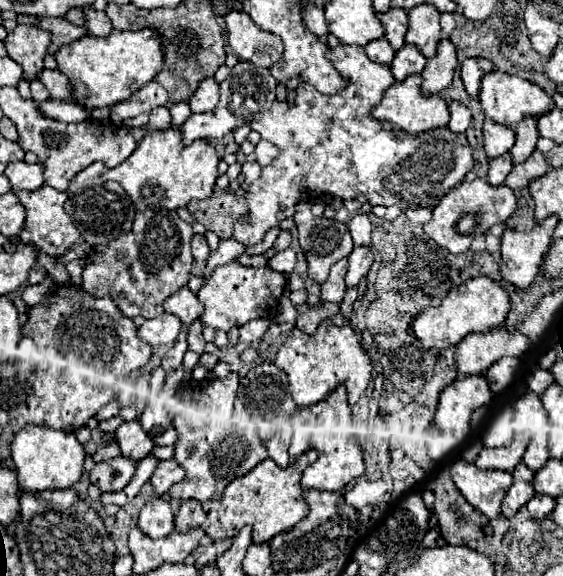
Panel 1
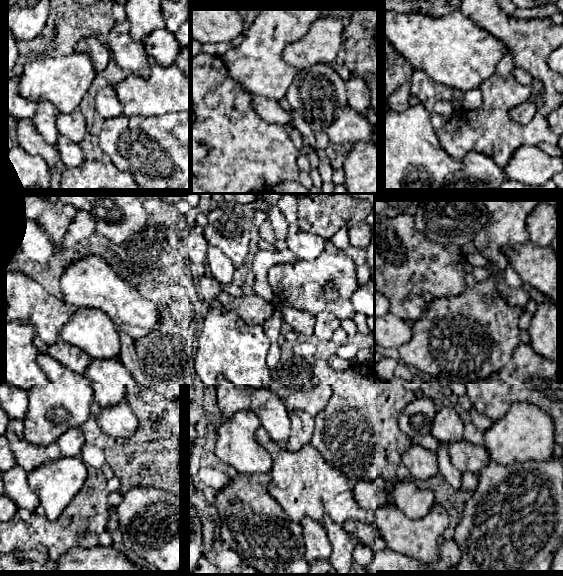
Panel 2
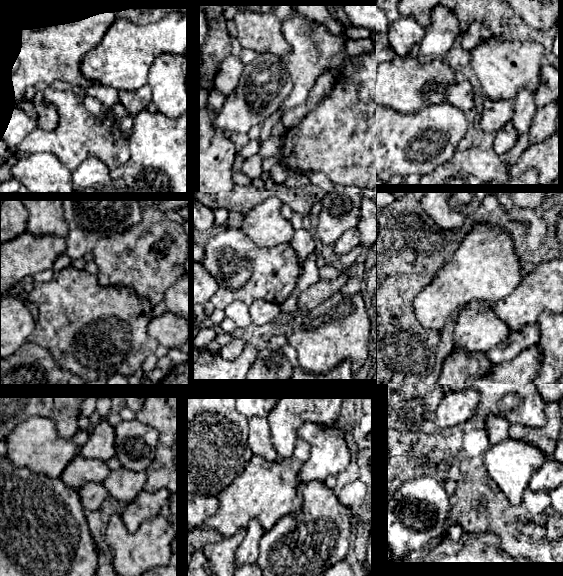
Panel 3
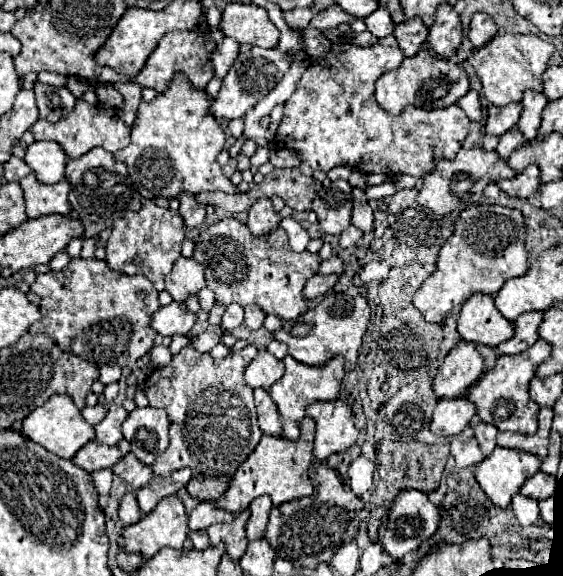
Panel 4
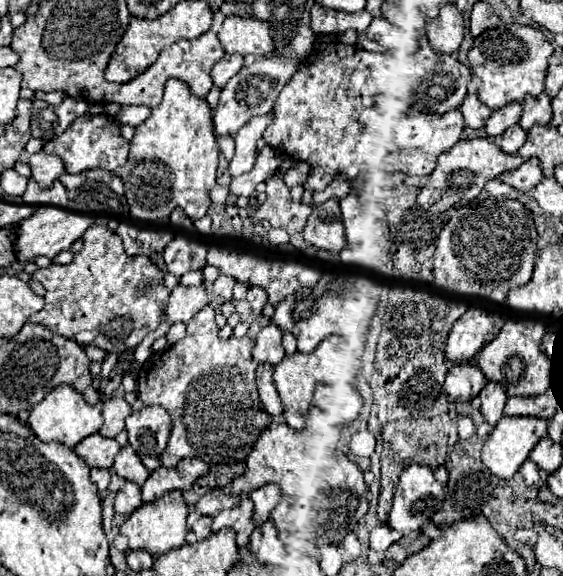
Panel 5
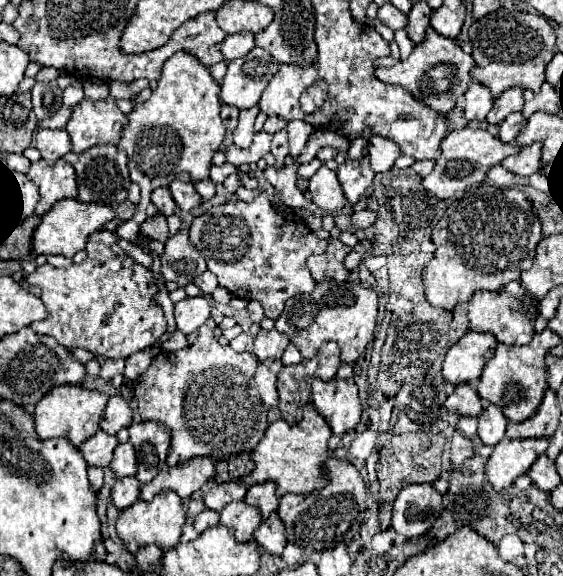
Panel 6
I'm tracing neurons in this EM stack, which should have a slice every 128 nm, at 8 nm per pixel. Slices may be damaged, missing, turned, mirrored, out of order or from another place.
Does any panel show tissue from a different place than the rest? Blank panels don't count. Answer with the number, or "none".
none

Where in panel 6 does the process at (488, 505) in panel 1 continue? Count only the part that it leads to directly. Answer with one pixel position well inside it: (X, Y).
(513, 458)

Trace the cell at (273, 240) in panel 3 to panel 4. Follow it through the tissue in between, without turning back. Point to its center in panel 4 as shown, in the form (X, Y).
(262, 218)

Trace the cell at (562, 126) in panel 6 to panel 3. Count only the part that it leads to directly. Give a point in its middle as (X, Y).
(551, 157)

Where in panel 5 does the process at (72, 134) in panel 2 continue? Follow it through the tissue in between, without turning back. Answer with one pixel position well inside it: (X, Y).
(508, 115)

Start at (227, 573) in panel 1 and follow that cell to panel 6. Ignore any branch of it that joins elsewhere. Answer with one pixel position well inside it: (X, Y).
(237, 516)

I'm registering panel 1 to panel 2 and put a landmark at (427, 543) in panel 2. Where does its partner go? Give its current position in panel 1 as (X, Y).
(149, 556)

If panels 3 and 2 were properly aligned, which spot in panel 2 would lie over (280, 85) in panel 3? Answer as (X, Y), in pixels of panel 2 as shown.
(299, 90)

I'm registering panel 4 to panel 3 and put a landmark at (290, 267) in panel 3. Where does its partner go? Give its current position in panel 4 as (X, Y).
(284, 273)

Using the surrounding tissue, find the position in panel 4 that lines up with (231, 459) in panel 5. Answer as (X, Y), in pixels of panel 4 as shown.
(230, 464)

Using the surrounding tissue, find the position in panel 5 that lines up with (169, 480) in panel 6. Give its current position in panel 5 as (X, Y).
(169, 476)

